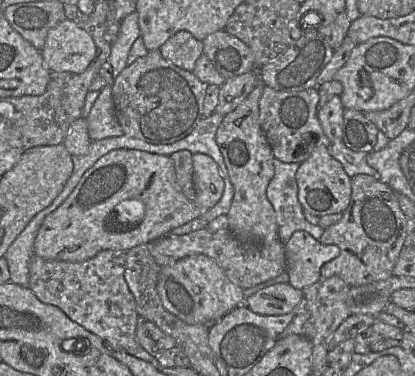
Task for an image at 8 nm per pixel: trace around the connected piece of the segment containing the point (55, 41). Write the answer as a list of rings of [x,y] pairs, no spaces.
[[[64,19],[49,30],[41,54],[50,72],[83,73],[96,55],[91,35]]]

